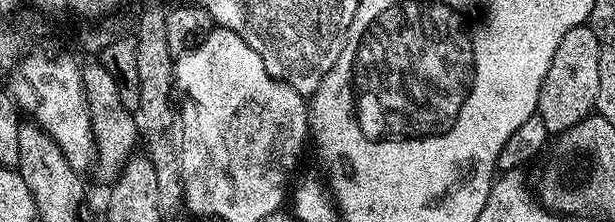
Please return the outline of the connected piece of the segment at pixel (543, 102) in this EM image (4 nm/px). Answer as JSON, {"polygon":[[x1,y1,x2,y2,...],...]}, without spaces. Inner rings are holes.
{"polygon":[[588,24,576,26,563,36,563,40,559,40,559,48,555,48,555,56,551,56,551,68,547,68,547,76,543,76,543,84,539,88,537,115,543,124,547,124,550,135,556,136,579,124,579,120,590,117,598,96,599,40]]}

